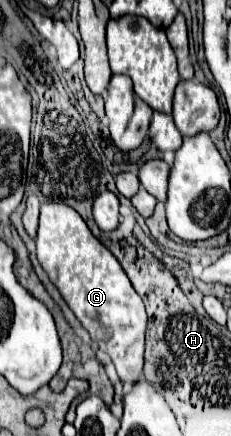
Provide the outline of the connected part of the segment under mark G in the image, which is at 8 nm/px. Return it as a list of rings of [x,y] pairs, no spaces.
[[[46,202],[40,206],[36,248],[44,272],[58,288],[60,296],[70,306],[80,324],[88,330],[90,338],[98,342],[100,350],[112,358],[120,380],[130,384],[138,380],[142,376],[144,332],[148,316],[142,298],[132,288],[118,260],[114,260],[114,254],[98,244],[74,208],[58,202]]]

